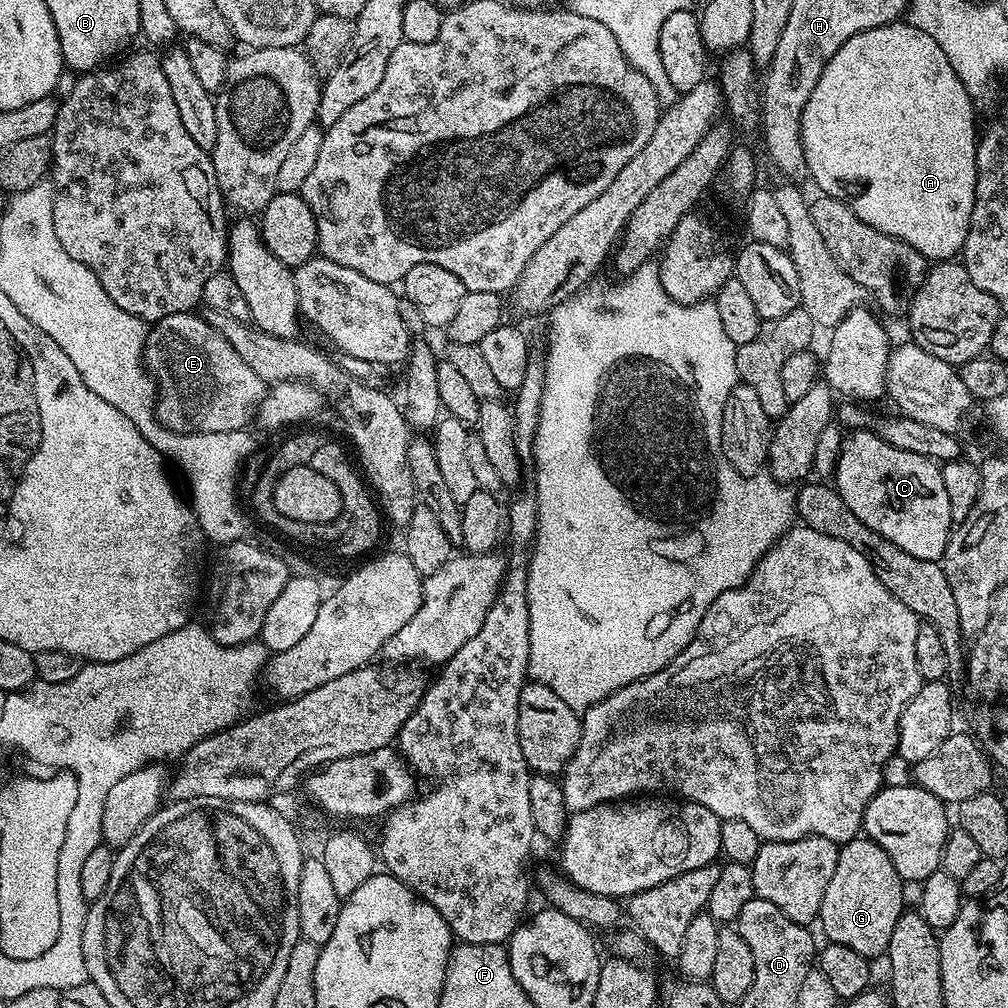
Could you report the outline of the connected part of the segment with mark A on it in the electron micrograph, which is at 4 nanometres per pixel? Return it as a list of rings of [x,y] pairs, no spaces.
[[[893,22],[882,26],[874,26],[870,30],[862,30],[858,34],[854,34],[854,38],[850,38],[846,42],[846,46],[842,46],[842,50],[838,50],[838,54],[834,54],[834,58],[830,58],[830,62],[826,62],[826,70],[822,70],[822,78],[818,78],[818,86],[814,86],[814,94],[810,94],[810,102],[806,102],[806,110],[802,110],[800,137],[802,138],[802,146],[806,150],[806,166],[808,167],[811,183],[816,183],[823,195],[833,196],[842,202],[846,202],[846,206],[850,206],[850,210],[854,210],[854,214],[858,214],[858,218],[862,218],[862,222],[866,222],[866,226],[874,226],[874,230],[882,230],[882,234],[890,234],[894,239],[906,242],[914,250],[921,252],[925,260],[929,262],[951,261],[963,253],[966,234],[970,230],[970,218],[974,210],[974,198],[976,197],[976,146],[978,143],[975,107],[977,108],[977,105],[966,90],[966,86],[962,86],[962,78],[958,78],[958,74],[954,74],[954,66],[950,66],[950,58],[946,58],[946,54],[942,54],[942,46],[938,46],[938,42],[934,42],[934,38],[930,38],[930,34],[922,34],[922,30],[918,30],[913,24],[907,22]]]

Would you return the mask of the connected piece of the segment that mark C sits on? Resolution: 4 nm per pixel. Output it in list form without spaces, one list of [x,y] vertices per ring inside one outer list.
[[[852,430],[844,437],[844,445],[836,459],[834,473],[836,493],[882,538],[894,542],[894,546],[902,546],[906,554],[914,554],[914,558],[926,558],[939,561],[948,545],[948,537],[953,530],[950,514],[950,498],[946,498],[946,486],[942,486],[942,474],[937,461],[927,460],[922,454],[914,454],[910,450],[898,450],[898,446],[890,446],[877,432],[871,430]]]

